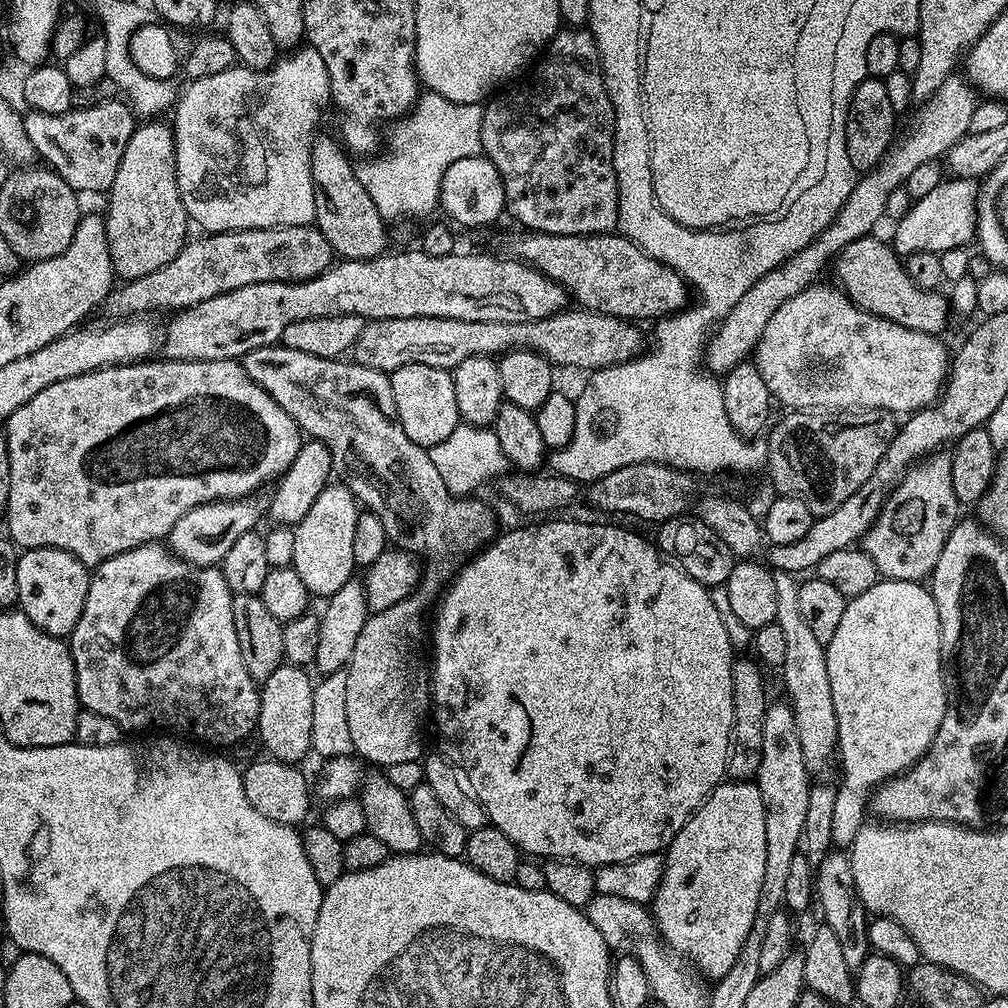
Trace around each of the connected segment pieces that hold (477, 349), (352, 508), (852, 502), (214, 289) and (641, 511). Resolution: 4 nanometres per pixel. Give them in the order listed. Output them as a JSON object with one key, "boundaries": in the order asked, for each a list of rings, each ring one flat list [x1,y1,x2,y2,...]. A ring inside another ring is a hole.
{"boundaries":[[[565,310,548,317,547,320,531,320,530,322,470,322,454,318,390,318,389,320,373,320,365,323,362,334,350,349,353,361,379,372,392,373,402,366,421,364,454,370,466,358,471,356,491,356,499,358,506,352,514,352,518,348,530,348,540,356,545,356,553,365,569,364,572,368,609,368,627,360,635,360,645,351,644,336,631,320,621,320,618,316,607,316,604,312,587,310]],[[332,482,323,488,310,506,310,514,302,518,294,528,294,558,291,568,302,578,306,590,313,597,333,596,348,580,353,579,358,566,354,562,354,526,361,509,350,489,343,483]],[[864,490,855,492,853,496,846,498,846,502,842,502,842,506,838,506,838,510,813,519,810,530,806,530,806,535,798,542,772,544,769,547,767,563,779,572,811,573,818,566,818,562,822,562,822,558,826,558,826,554,834,554,834,550,853,547,864,533,869,531,870,525,878,515,877,505,868,504,866,493,867,491]],[[299,224,298,226,278,226,277,228,243,228,237,232,214,232,211,234,201,235,201,240,195,240,195,238,189,239,185,243,182,251,177,254,174,259,170,262,166,262,166,266,162,266,158,270,154,270,154,274,149,276,140,276,137,280,130,280,121,283,119,286,113,287,112,291,108,293,107,300,104,301,102,308,103,311,109,312,109,317,118,320,127,320,129,318,140,318,145,314,152,314,148,312,160,312,163,308,172,308,171,310,183,310,186,308,193,308,196,304,201,304,206,302,210,298,214,298,218,294,226,294,230,290,238,290,242,286,247,284,261,284,262,282,298,282,299,280,309,280,314,278,318,274,322,274,331,268,334,263,334,253,330,242,326,242,326,238,320,232,319,228,313,226,312,224]],[[631,464,606,474,600,480,591,481,587,488,593,506,600,512,621,512,640,520,663,522,689,511,692,480,693,477,683,468,671,468,668,464]]]}

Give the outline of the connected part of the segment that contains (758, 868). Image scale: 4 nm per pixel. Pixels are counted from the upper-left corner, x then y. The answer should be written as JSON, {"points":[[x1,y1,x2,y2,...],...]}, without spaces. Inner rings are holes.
{"points":[[733,779,720,783,668,843,663,858,664,873,650,905,656,929,673,953,681,957,696,956,699,975,717,982,738,958,742,944,754,926,762,878,766,878,766,810,759,783]]}

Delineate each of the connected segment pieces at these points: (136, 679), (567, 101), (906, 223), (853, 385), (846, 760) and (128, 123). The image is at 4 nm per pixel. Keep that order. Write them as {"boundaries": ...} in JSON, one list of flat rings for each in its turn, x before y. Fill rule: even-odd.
{"boundaries":[[[160,542,143,544,134,550,126,550,106,562,95,565,88,582,86,606,82,606,82,618,78,618,70,637,81,705,89,712,106,714,108,718,114,718,114,722,118,722,121,729,127,731,128,728,132,732,160,728,156,730,163,730,168,734,179,734,193,741,201,740,201,742,196,742,204,746,217,744,220,747,217,749,220,750,224,750,227,744,236,744,239,740,246,739,251,732,253,735,257,731,256,720,260,716,260,688,257,681,250,678,250,670,246,670,246,662,242,662,242,646,238,646,238,634,234,630,233,595,219,567,198,568,195,564,186,564,179,558,173,558,169,549]],[[564,26,556,33,543,53,544,65,536,72,536,80,520,84,509,92,500,90,483,105,482,114,482,152,498,170,504,187,504,207,507,215,513,216,525,229,534,232,549,232,551,236,603,236,611,233,618,222,618,182,614,174,612,151,614,150,614,110,606,94,604,75,600,72,600,55,591,31,587,27]],[[944,178,930,194,915,201,908,213,895,221,896,233,890,243,897,256,908,257,912,252,935,252,937,254,955,248,964,248,973,243,976,234,976,180]],[[824,283,811,284,802,294,782,302,756,341,754,363,773,397,788,410,881,408,884,412,911,414,935,404,950,371,950,352,936,341,939,339,863,312,843,288]],[[877,579,876,584,870,586,870,590,866,590,866,594,853,596,848,600,846,610,842,614,842,622,838,622,838,630,834,630,834,638,826,646,826,651,830,674,830,694,834,694,834,714,838,722,838,764,839,767,844,767,844,781,839,781,834,802,834,824,837,828,846,827,856,830,865,823,864,808,866,812,874,789,893,779,897,774,908,771,928,751,932,745,932,739,942,726,942,718,948,708,948,689,944,687,944,673,940,662,940,619,931,591,923,583,914,580]],[[119,99,93,103,89,108,76,106,62,114,29,111,24,116,26,134,37,155,42,160,44,158,43,163,80,194,104,194,111,189,122,154,126,154,126,146,138,127,137,117,127,103]]]}

